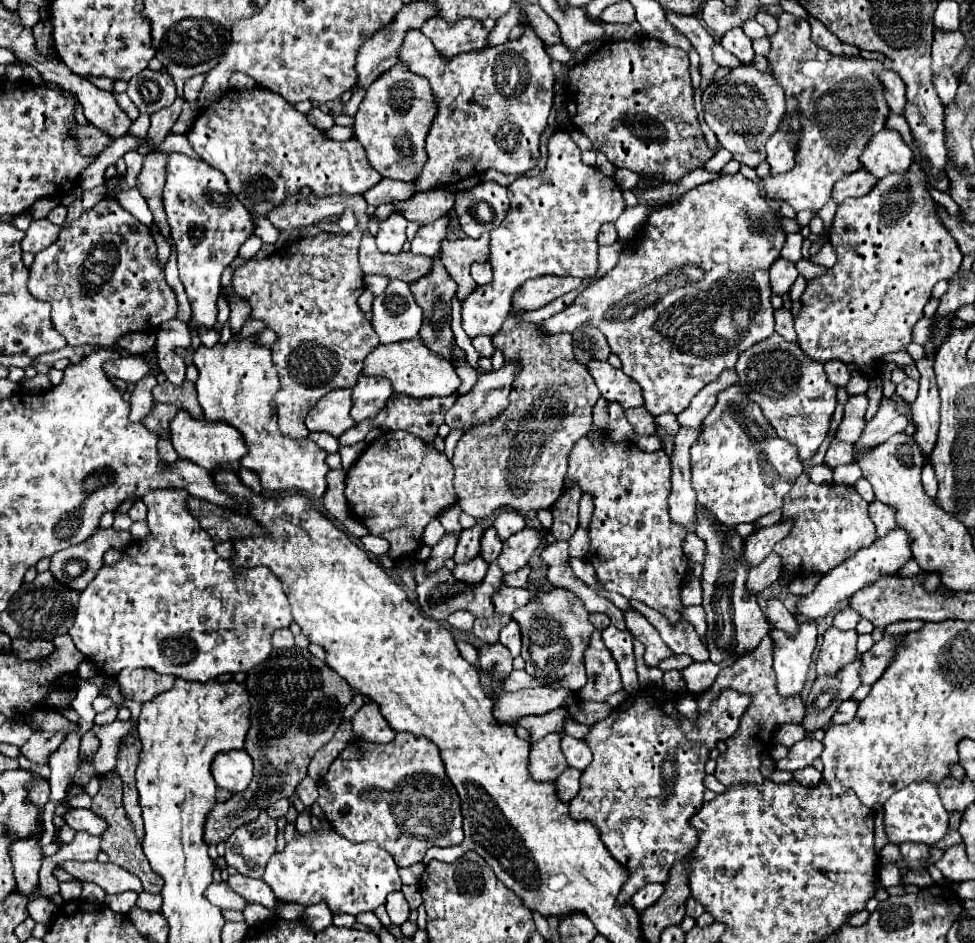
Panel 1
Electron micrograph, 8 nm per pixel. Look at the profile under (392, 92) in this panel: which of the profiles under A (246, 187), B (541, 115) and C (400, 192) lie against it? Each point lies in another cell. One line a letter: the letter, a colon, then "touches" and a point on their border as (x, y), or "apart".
A: touches (366, 157)
B: touches (435, 115)
C: touches (398, 180)

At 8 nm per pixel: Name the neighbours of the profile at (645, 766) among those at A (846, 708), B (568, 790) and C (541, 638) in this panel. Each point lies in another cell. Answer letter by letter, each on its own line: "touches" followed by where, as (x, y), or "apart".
A: apart
B: touches (579, 787)
C: apart

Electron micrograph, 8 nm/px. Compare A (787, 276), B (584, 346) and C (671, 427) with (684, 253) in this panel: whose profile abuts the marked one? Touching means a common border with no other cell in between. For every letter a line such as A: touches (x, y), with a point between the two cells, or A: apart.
A: touches (769, 275)
B: touches (600, 331)
C: touches (666, 412)

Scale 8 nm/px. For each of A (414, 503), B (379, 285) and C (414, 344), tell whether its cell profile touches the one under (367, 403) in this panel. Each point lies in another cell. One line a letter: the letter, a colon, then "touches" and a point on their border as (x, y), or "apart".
A: apart
B: apart
C: touches (380, 377)

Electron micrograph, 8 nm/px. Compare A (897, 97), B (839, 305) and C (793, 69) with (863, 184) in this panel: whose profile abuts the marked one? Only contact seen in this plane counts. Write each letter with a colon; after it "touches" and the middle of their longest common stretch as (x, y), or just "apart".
A: apart
B: touches (859, 196)
C: touches (841, 179)

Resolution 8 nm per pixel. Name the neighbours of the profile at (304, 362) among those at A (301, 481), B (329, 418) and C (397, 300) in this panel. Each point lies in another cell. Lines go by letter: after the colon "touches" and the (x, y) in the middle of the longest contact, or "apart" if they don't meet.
A: touches (275, 403)
B: touches (316, 403)
C: touches (374, 331)

